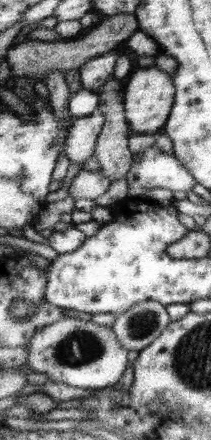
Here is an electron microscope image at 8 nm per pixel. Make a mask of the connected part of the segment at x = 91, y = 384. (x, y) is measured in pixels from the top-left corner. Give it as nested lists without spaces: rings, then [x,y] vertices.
[[[64,317],[34,332],[27,345],[26,366],[48,376],[48,381],[76,388],[104,389],[114,387],[128,365],[128,351],[111,327],[72,317]]]

